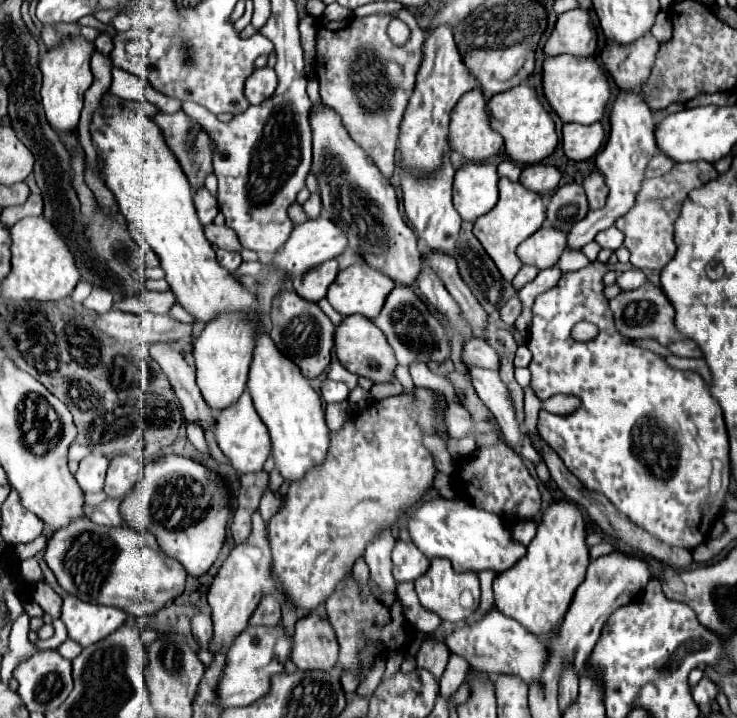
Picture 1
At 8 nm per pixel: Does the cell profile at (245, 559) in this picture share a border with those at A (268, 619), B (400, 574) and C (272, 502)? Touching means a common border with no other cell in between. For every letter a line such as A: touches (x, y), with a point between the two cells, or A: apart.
A: touches (258, 604)
B: apart
C: touches (262, 516)

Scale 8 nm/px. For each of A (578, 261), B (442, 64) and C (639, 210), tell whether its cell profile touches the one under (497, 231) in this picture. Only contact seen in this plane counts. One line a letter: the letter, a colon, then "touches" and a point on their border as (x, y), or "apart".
A: apart
B: apart
C: apart

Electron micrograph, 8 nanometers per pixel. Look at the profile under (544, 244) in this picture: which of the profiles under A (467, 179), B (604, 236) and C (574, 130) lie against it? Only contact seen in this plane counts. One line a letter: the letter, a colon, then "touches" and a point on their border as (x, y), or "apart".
A: apart
B: apart
C: apart

